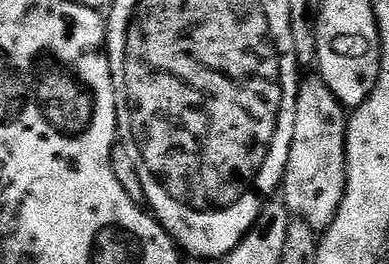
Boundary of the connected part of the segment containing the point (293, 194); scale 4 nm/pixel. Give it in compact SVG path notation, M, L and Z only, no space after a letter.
M320 76L314 78L303 77L298 83L298 95L296 96L296 120L294 121L294 135L292 136L292 148L288 156L288 164L286 165L286 174L282 177L280 187L281 201L285 202L286 209L291 215L299 216L303 221L308 223L311 228L317 232L325 231L326 227L332 224L335 212L340 208L342 198L346 195L346 127L348 125L348 114L338 98L330 91L328 84Z

